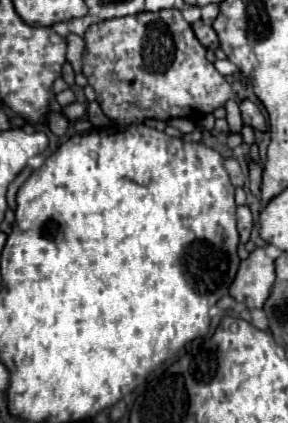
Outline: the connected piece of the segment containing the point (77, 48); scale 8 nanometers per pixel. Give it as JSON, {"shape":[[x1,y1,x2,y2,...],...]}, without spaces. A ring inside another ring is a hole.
{"shape":[[70,33,68,37,68,53,66,53,66,59,70,61,74,73,80,73,82,71,82,55,84,55,84,49,86,49,86,43,82,37]]}

